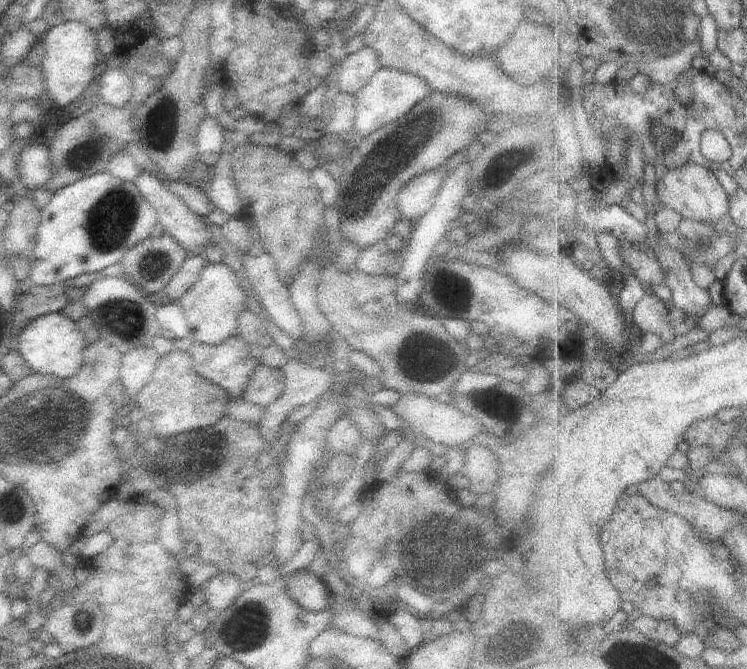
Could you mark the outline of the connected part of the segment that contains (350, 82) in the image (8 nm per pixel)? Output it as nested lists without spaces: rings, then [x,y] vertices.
[[[363,46],[354,54],[347,55],[344,60],[334,64],[332,82],[334,92],[354,96],[370,82],[373,74],[381,66],[375,50]]]

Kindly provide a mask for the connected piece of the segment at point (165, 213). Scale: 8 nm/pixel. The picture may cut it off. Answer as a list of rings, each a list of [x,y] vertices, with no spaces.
[[[141,172],[133,184],[143,199],[147,200],[153,208],[156,213],[156,223],[161,225],[163,233],[172,237],[185,250],[185,253],[194,255],[212,244],[203,218],[199,217],[197,213],[191,212],[189,206],[185,204],[185,199],[179,197],[175,189],[164,185],[153,173]]]

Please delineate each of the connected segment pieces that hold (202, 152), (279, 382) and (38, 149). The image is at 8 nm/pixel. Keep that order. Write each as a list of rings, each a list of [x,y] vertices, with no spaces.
[[[206,115],[199,126],[196,135],[196,150],[198,160],[207,167],[214,166],[220,158],[223,143],[223,128],[221,124]]]
[[[259,365],[245,388],[242,400],[265,408],[281,396],[285,382],[280,369]]]
[[[32,140],[32,144],[26,147],[19,156],[17,156],[17,175],[21,183],[28,190],[45,188],[52,176],[52,165],[48,154],[48,148]]]

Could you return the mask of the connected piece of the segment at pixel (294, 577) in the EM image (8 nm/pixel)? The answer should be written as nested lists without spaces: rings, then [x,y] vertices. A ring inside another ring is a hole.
[[[313,566],[297,570],[286,579],[286,594],[305,611],[321,613],[332,604],[329,586],[328,579]]]

